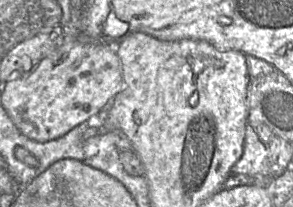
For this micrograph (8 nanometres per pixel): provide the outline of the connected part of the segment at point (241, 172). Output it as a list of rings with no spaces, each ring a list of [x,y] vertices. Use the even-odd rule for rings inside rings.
[[[247,124],[244,148],[240,159],[232,166],[223,188],[252,185],[270,178],[268,146],[261,142],[254,128]]]

